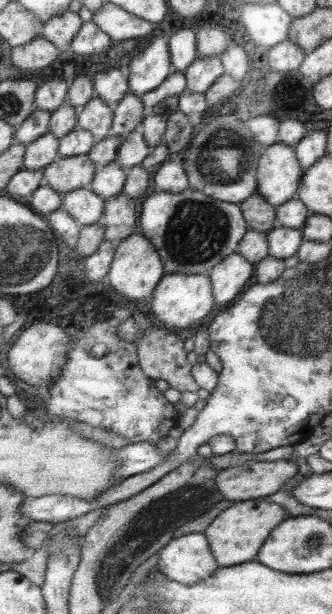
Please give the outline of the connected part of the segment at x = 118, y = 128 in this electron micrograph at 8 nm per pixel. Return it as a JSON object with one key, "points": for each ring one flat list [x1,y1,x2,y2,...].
{"points":[[131,92,124,95,114,110,111,134,125,137,133,131,144,118,144,103,141,98]]}

